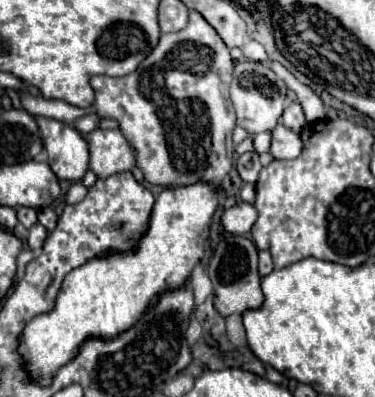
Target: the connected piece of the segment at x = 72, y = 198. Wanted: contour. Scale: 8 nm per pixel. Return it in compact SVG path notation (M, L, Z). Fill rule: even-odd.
M81 182L73 184L73 186L69 188L69 192L67 192L67 204L75 204L75 202L81 202L81 200L85 198L85 194L87 194L87 188L85 188Z

